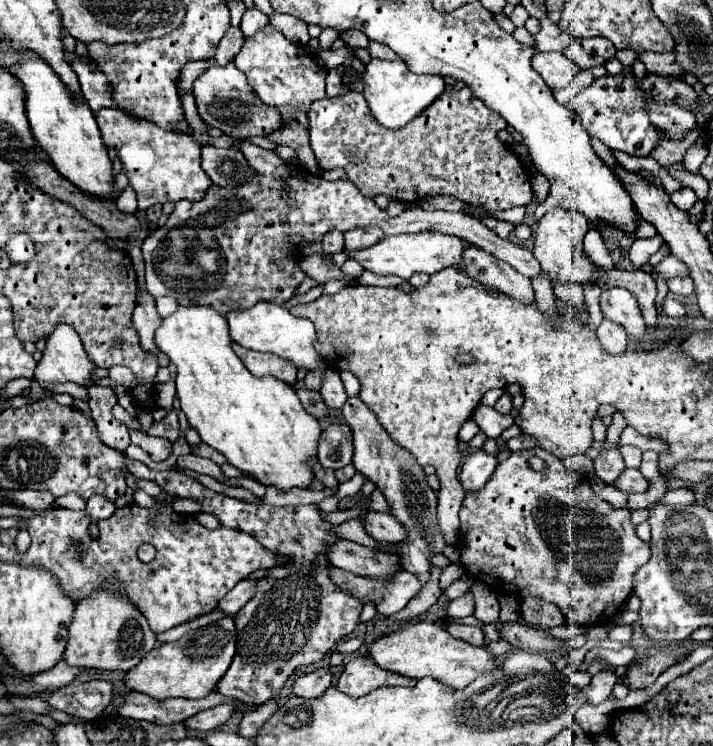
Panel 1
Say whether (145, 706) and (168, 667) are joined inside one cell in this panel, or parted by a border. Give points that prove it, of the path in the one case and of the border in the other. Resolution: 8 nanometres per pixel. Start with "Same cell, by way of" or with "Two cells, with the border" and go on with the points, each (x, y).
Two cells, with the border (131, 691), (141, 692), (158, 700), (181, 697), (200, 699), (215, 691)

